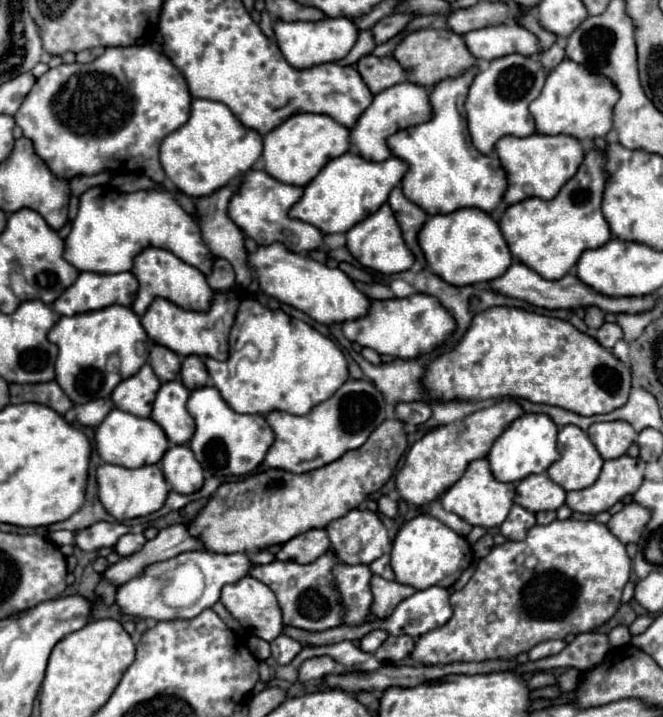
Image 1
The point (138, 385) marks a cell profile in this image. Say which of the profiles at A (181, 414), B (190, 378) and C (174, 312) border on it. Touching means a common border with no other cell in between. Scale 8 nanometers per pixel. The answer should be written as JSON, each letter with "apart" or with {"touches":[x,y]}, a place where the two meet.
{"A":{"touches":[154,400]},"B":"apart","C":"apart"}

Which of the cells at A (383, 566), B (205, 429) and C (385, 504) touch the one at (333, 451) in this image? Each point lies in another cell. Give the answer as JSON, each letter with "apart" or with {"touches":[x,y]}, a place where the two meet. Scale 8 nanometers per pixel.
{"A":"apart","B":{"touches":[274,437]},"C":"apart"}

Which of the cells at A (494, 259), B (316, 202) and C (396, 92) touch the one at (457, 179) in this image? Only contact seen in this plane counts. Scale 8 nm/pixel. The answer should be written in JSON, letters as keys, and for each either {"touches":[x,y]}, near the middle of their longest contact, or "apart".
{"A":{"touches":[461,208]},"B":{"touches":[405,163]},"C":{"touches":[412,126]}}

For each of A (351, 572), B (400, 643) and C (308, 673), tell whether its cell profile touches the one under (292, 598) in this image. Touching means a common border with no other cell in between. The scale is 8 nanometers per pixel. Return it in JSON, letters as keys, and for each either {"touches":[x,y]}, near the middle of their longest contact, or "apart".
{"A":{"touches":[338,591]},"B":"apart","C":"apart"}

